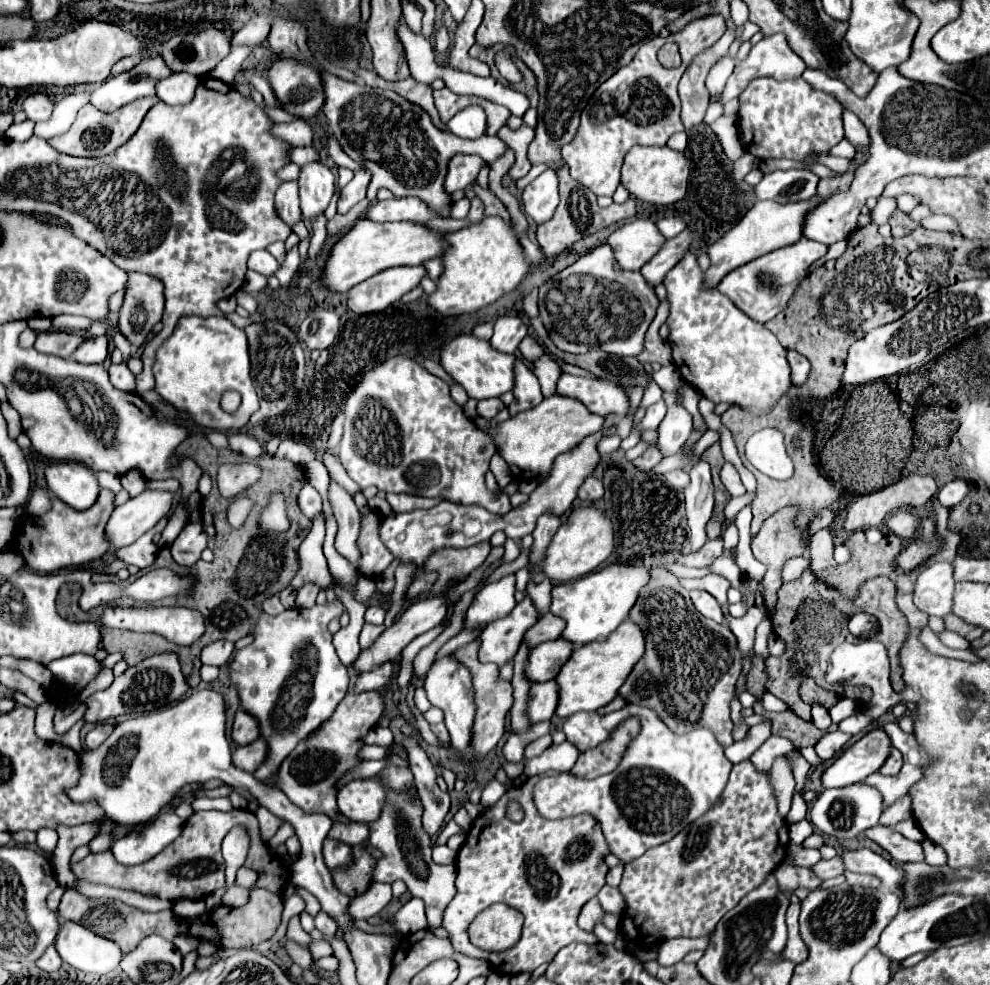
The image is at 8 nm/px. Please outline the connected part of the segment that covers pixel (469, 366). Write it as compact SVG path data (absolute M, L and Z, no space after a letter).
M459 335L441 351L443 369L455 379L455 383L463 385L469 397L489 399L499 397L513 389L515 385L515 355L501 353L491 347L489 341L481 341L473 335Z

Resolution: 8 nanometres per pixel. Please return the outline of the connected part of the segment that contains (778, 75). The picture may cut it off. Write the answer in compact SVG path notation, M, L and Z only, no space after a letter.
M771 35L771 37L763 37L757 45L753 45L753 49L749 51L749 57L741 63L735 65L735 71L733 75L729 77L725 89L719 93L719 95L713 95L711 101L717 101L717 103L727 103L735 97L739 97L743 93L743 89L757 77L775 77L775 79L795 79L795 77L801 77L801 73L805 71L805 63L803 59L791 51L785 35Z

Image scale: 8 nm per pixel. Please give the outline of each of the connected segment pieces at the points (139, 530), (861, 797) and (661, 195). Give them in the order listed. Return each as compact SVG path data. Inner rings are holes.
M145 489L141 495L115 507L107 523L107 537L111 539L113 547L129 545L137 541L143 533L153 529L159 519L169 515L173 507L173 497L175 493L171 491Z
M853 783L849 787L841 787L841 789L825 789L813 809L811 809L811 823L817 825L819 831L837 837L837 839L853 839L857 835L861 835L865 829L875 827L879 823L883 811L883 795L879 795L879 791L867 783Z
M635 145L627 155L621 169L621 185L637 199L653 205L671 205L685 197L689 183L689 159L665 147L641 147Z

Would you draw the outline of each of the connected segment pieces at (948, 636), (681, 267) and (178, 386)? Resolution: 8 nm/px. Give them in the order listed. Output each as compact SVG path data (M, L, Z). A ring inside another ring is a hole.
M945 631L943 635L939 635L939 639L941 639L947 647L951 647L951 649L969 649L969 641L963 639L961 635L953 633L953 631Z
M693 253L667 273L665 285L671 303L669 345L681 377L715 405L727 403L755 417L767 415L793 385L787 353L775 335L747 317L717 287L709 287Z
M181 317L173 333L157 349L153 365L155 391L167 403L185 411L199 427L233 433L243 429L259 409L259 399L249 371L251 361L245 331L235 327L227 317ZM225 391L237 391L241 395L241 405L235 413L225 413L219 405Z

